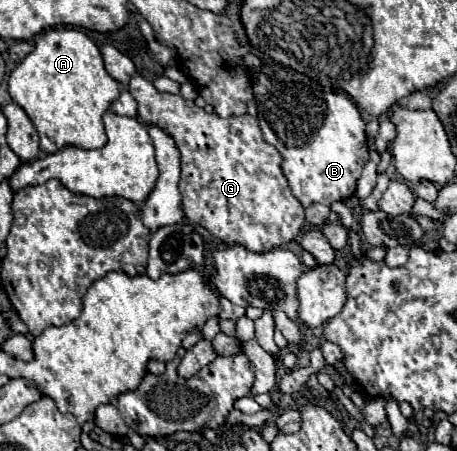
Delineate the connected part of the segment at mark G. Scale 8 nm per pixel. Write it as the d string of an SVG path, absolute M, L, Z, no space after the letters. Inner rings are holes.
M132 75L130 95L138 103L138 117L168 131L180 149L180 195L190 223L202 225L226 245L242 245L254 253L294 241L304 225L304 207L294 199L280 169L282 155L262 139L258 119L244 113L220 117L206 113L182 95L160 93L142 75Z

